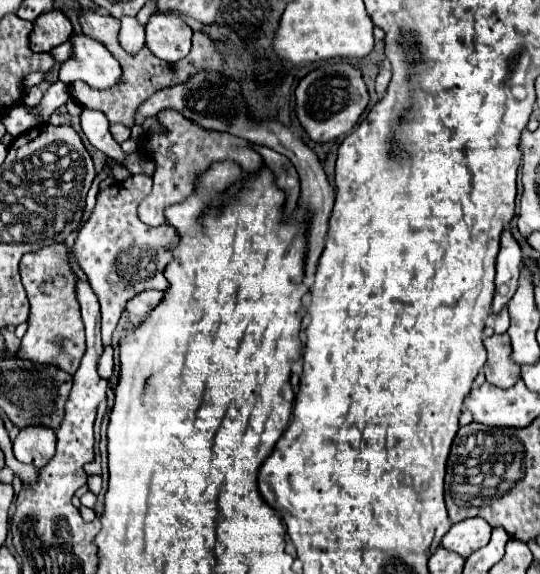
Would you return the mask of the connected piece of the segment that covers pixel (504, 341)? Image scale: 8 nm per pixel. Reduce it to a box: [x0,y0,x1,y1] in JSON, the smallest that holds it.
[483,335,519,387]

